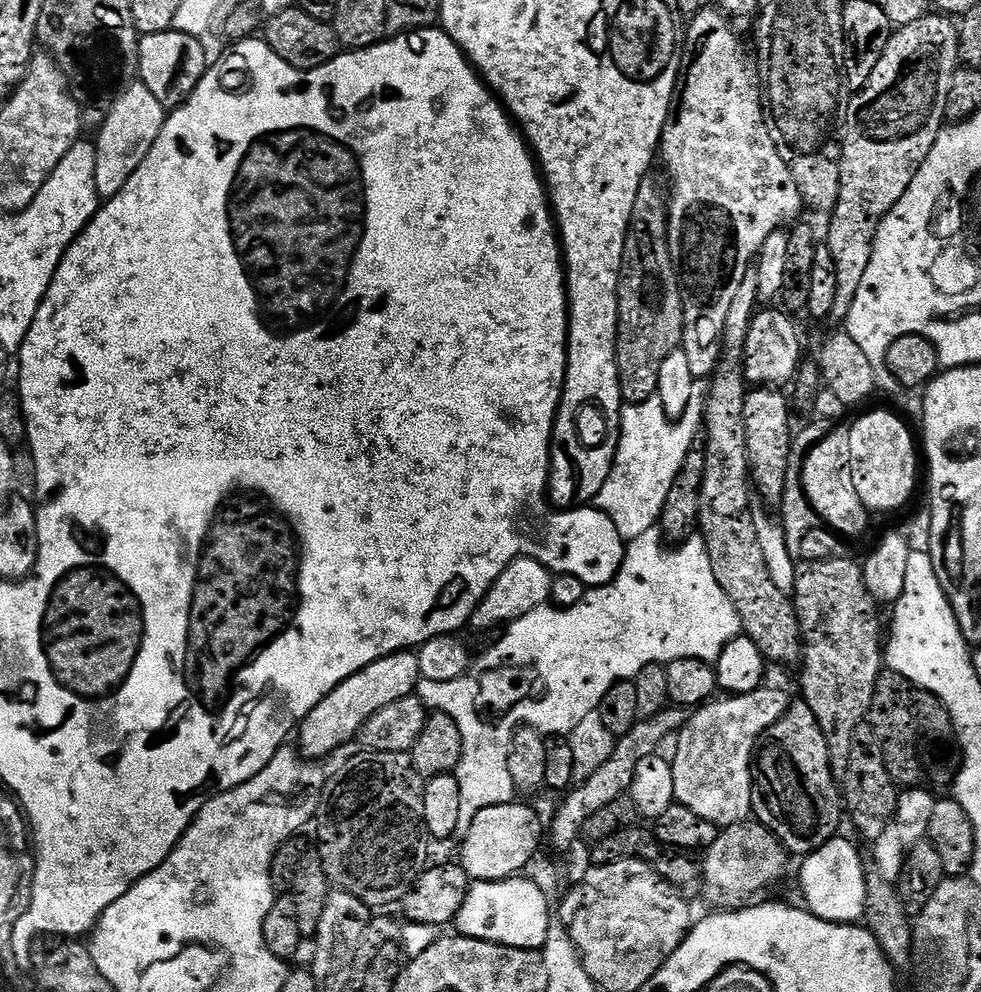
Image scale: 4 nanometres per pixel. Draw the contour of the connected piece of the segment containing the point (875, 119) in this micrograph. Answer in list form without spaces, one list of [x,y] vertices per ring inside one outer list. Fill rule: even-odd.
[[[929,14],[910,22],[904,28],[896,28],[884,51],[875,57],[876,65],[864,84],[864,89],[848,104],[842,113],[842,127],[839,132],[841,144],[840,193],[836,207],[830,213],[826,243],[830,254],[834,254],[834,266],[838,270],[838,294],[834,298],[833,321],[847,321],[854,294],[862,286],[866,266],[870,266],[871,250],[875,232],[891,208],[895,206],[922,166],[926,154],[934,146],[940,129],[946,120],[944,104],[952,75],[956,73],[960,59],[960,34],[955,23],[944,14]]]

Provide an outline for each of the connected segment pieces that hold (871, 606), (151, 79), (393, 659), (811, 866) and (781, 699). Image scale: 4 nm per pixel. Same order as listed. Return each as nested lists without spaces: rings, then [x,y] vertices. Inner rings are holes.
[[[827,558],[821,560],[813,560],[807,566],[801,567],[799,569],[798,575],[796,577],[796,586],[794,589],[794,603],[795,603],[795,610],[797,614],[797,620],[800,623],[800,638],[803,641],[803,657],[802,657],[802,667],[804,666],[804,673],[800,676],[800,688],[804,691],[804,696],[802,696],[803,703],[808,704],[810,706],[810,710],[814,710],[814,718],[818,718],[818,726],[822,730],[822,734],[826,738],[826,744],[829,746],[829,754],[830,754],[830,762],[832,765],[837,765],[840,760],[839,752],[841,750],[842,756],[844,759],[848,760],[852,756],[852,739],[856,736],[856,727],[859,724],[863,725],[865,723],[866,717],[868,715],[868,711],[870,710],[870,706],[872,705],[872,699],[874,698],[874,686],[878,682],[878,678],[880,677],[882,669],[885,667],[886,664],[886,648],[885,645],[882,643],[882,636],[880,640],[880,612],[881,609],[878,607],[876,599],[870,594],[870,590],[866,588],[866,582],[864,581],[864,569],[861,567],[859,563],[856,564],[852,560],[836,560],[837,558]]]
[[[152,30],[149,36],[141,35],[140,49],[138,50],[138,66],[135,71],[138,73],[139,83],[146,86],[146,90],[150,90],[150,94],[154,94],[154,98],[158,98],[158,102],[162,102],[162,106],[166,110],[180,107],[188,101],[189,94],[198,86],[198,82],[203,78],[205,72],[210,67],[210,59],[208,60],[208,52],[204,49],[205,41],[198,36],[168,30],[168,32],[160,32],[164,30]]]
[[[405,650],[395,652],[393,656],[386,656],[366,666],[361,672],[356,672],[346,678],[332,691],[329,696],[322,698],[308,716],[303,717],[298,725],[300,736],[299,751],[312,760],[320,760],[331,752],[336,752],[347,740],[355,741],[362,727],[368,719],[382,706],[390,706],[390,702],[398,702],[402,698],[413,695],[417,691],[422,677],[416,652]]]
[[[828,840],[817,846],[809,856],[803,857],[800,868],[800,892],[804,895],[803,903],[807,911],[818,918],[835,924],[856,924],[865,919],[865,908],[868,907],[870,883],[864,877],[864,864],[860,861],[860,852],[848,840]]]
[[[761,686],[753,692],[741,696],[729,695],[728,700],[713,699],[711,702],[695,709],[687,717],[680,729],[678,738],[678,754],[670,761],[673,778],[675,803],[688,807],[700,819],[716,824],[720,830],[729,828],[731,824],[742,824],[749,819],[752,812],[752,773],[754,759],[752,751],[757,751],[758,741],[770,726],[777,724],[790,707],[790,699],[780,688]]]

